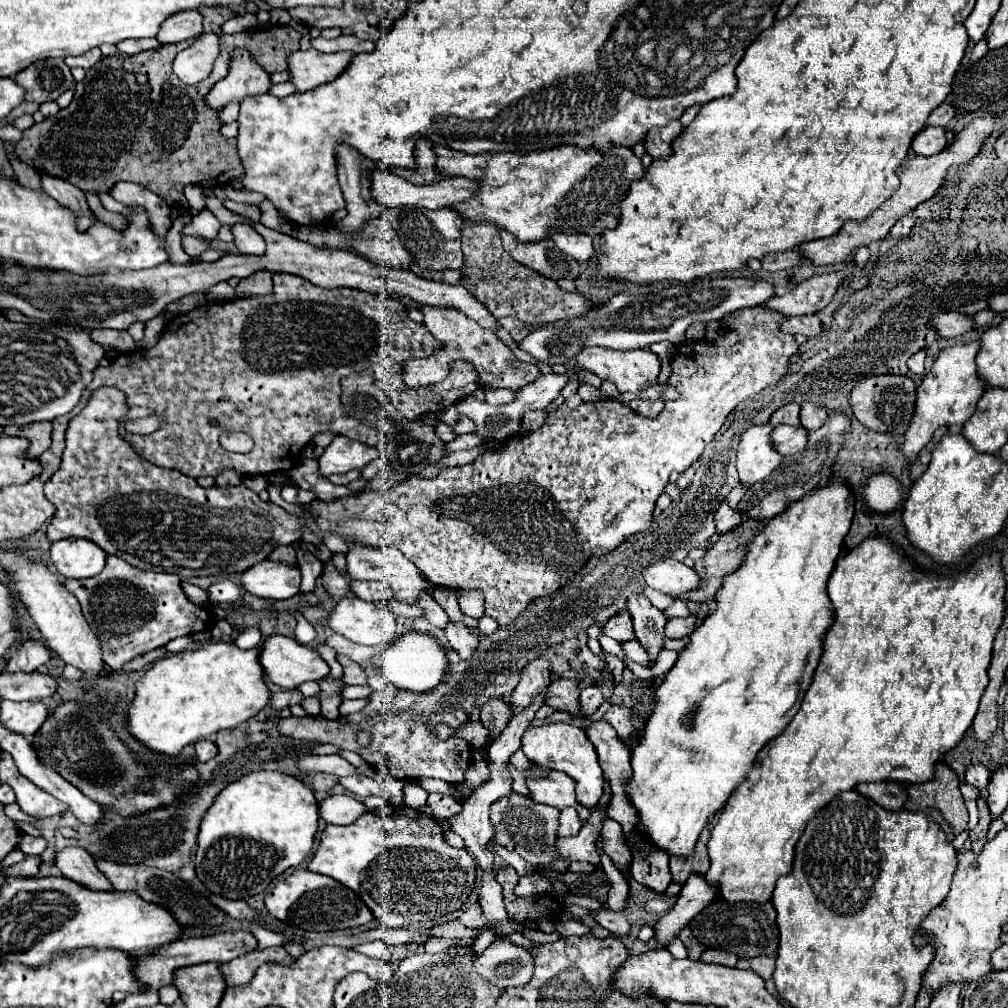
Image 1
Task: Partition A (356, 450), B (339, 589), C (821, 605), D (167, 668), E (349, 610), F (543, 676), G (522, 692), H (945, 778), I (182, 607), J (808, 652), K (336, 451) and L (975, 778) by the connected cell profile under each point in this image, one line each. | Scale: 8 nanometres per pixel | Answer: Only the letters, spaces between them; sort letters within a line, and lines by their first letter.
A K
B
C J
D
E
F G
H
I
L

